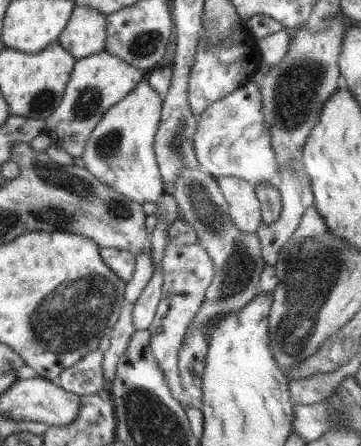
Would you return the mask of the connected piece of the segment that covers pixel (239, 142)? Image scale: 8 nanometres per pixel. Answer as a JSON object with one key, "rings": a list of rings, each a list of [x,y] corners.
{"rings":[[[249,80],[199,115],[193,148],[200,168],[208,175],[213,178],[235,176],[257,188],[259,184],[273,186],[271,179],[280,171],[271,141],[262,113],[261,91]]]}

